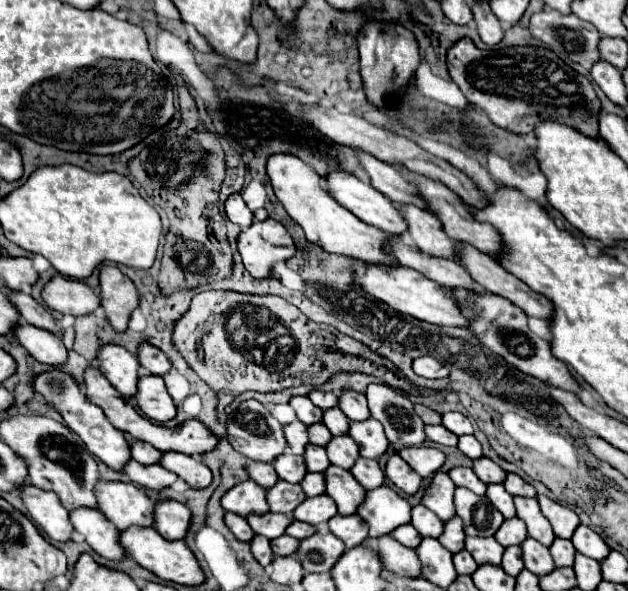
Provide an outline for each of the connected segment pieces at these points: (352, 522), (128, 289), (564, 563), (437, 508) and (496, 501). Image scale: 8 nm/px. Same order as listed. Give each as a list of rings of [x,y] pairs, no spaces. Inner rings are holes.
[[[335,515],[329,523],[327,523],[329,531],[339,537],[347,549],[353,549],[353,547],[359,547],[365,537],[369,537],[369,525],[353,515],[353,517],[341,517],[341,515]]]
[[[105,265],[101,269],[101,307],[109,323],[117,331],[125,331],[133,309],[139,307],[139,293],[133,281],[117,267]]]
[[[555,539],[553,545],[551,545],[551,555],[555,559],[555,565],[557,567],[571,567],[575,563],[575,553],[577,549],[573,547],[571,541],[565,541],[565,539]]]
[[[435,473],[425,497],[423,505],[431,509],[441,521],[449,521],[455,515],[455,505],[453,505],[453,493],[455,485],[449,479],[447,473]]]
[[[487,485],[487,497],[489,497],[489,501],[503,513],[505,519],[515,517],[513,497],[505,491],[503,485]]]

